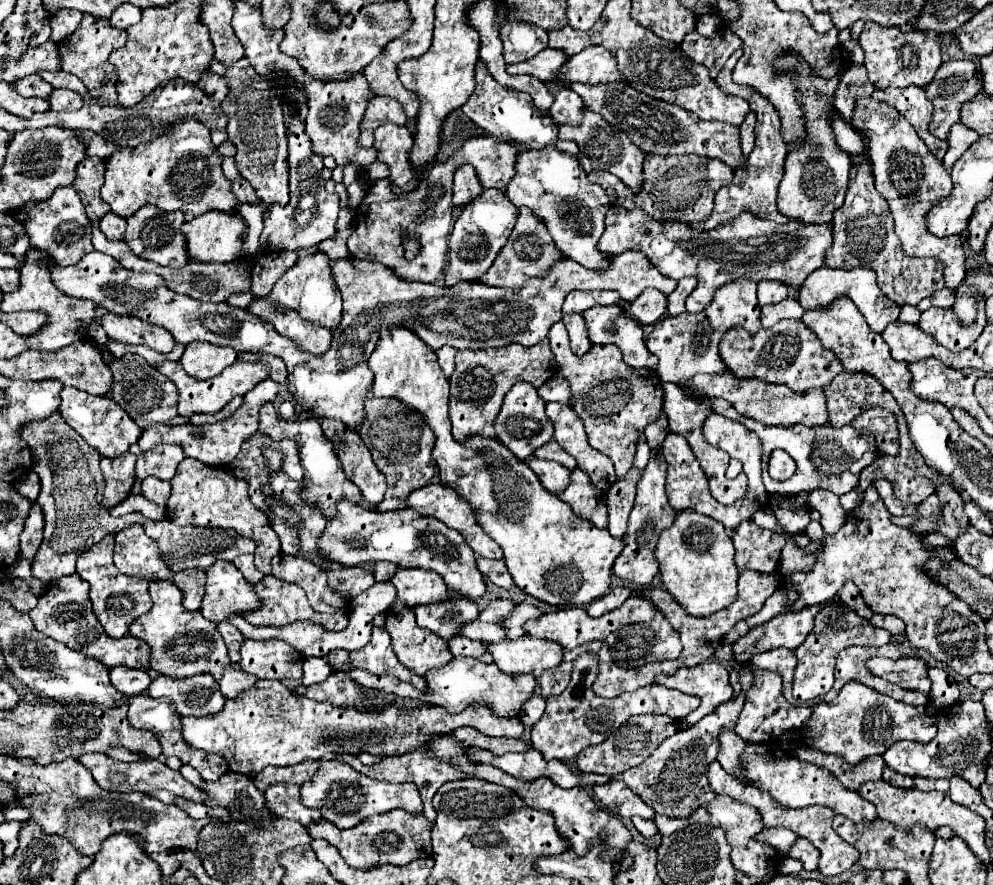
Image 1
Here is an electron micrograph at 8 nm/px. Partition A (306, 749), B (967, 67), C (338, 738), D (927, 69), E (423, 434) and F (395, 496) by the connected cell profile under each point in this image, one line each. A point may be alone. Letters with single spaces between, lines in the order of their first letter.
A C
B
D
E F

